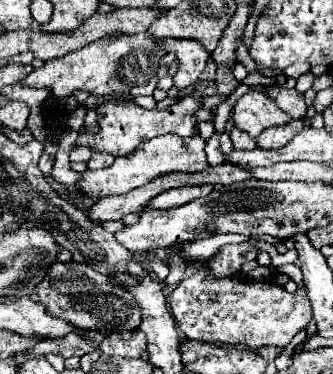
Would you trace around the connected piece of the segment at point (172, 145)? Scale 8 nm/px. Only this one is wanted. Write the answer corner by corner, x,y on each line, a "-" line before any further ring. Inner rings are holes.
195,131
191,137
179,137
179,135
167,133
167,135
145,141
133,153
115,159
115,163
107,169
99,169
99,171
89,171
87,169
83,173
83,177
79,179
77,187
81,191
89,193
91,197
107,197
107,195
123,195
123,193
131,191
135,187
143,187
163,173
173,173
173,171
197,173
201,169
209,167
203,147
205,147
205,139
201,137
199,131

